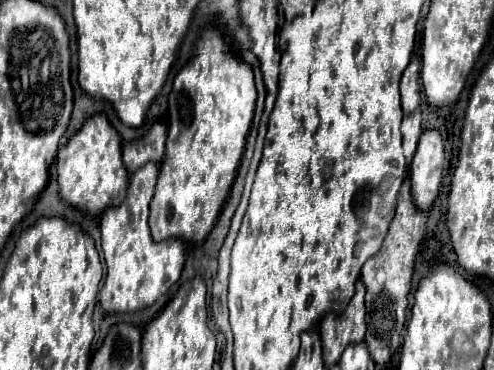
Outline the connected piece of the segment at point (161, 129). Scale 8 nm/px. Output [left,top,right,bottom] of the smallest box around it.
[122,124,166,174]

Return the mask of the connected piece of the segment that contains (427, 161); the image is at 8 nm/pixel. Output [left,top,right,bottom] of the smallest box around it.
[410,130,444,210]

